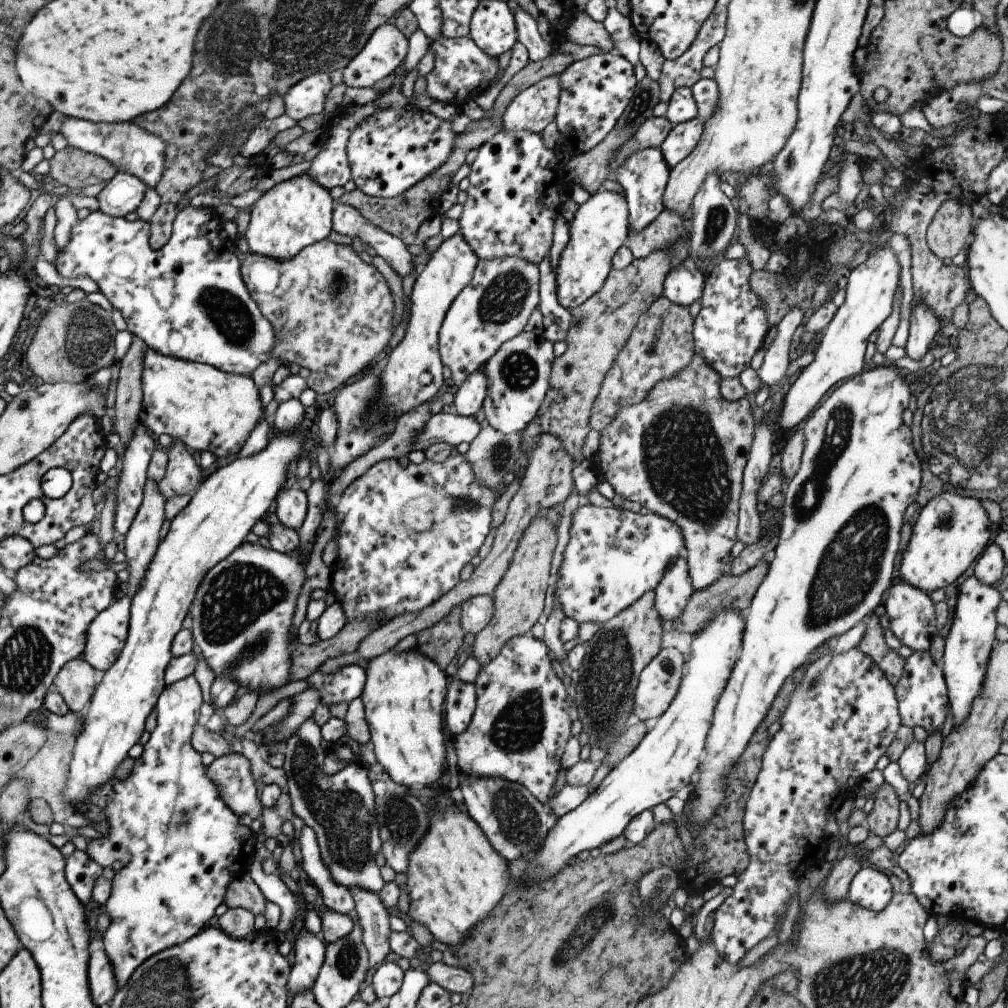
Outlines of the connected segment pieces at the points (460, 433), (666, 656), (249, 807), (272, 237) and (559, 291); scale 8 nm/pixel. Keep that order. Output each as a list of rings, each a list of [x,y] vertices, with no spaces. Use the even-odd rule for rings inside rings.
[[[436,413],[429,417],[424,426],[415,431],[411,440],[414,440],[410,447],[412,450],[423,452],[431,444],[447,443],[453,447],[460,442],[469,443],[477,432],[481,430],[481,425],[473,417],[457,416],[450,413]]]
[[[676,646],[660,648],[651,662],[641,669],[631,700],[631,716],[644,722],[661,716],[677,692],[683,657]]]
[[[229,752],[215,758],[207,768],[207,778],[219,786],[223,802],[237,814],[249,816],[251,820],[261,819],[262,804],[255,795],[249,761],[245,761],[240,752]]]
[[[307,174],[295,175],[275,184],[259,196],[250,210],[243,234],[249,254],[267,256],[273,260],[293,258],[302,248],[325,239],[331,232],[334,204],[329,191]]]
[[[599,190],[578,206],[568,222],[567,244],[553,268],[556,299],[565,310],[579,306],[601,288],[611,269],[611,257],[627,237],[627,221],[626,200],[617,192]]]

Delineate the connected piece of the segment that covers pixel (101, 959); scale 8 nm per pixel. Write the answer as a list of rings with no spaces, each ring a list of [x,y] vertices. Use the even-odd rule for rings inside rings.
[[[95,950],[89,953],[87,986],[89,996],[91,996],[93,1004],[97,1007],[101,1004],[107,1004],[117,990],[115,974],[113,974],[111,962],[105,956],[104,950]]]

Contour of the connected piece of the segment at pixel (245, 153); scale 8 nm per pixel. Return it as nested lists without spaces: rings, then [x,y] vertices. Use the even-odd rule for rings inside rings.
[[[285,113],[273,119],[260,118],[259,120],[261,121],[255,126],[239,150],[239,154],[247,159],[261,153],[274,139],[276,133],[296,124],[295,120],[289,118]]]

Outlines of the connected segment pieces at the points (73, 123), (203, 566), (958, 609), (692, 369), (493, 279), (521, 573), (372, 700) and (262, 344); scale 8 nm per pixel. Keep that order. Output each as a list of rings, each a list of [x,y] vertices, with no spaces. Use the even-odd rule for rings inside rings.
[[[63,116],[59,134],[71,148],[79,148],[85,152],[93,153],[113,164],[116,170],[133,174],[143,184],[154,188],[163,170],[163,152],[165,144],[159,136],[145,132],[141,126],[133,122],[118,123],[92,123],[86,120],[75,120]]]
[[[299,427],[290,432],[274,433],[261,452],[208,471],[190,495],[187,505],[170,520],[168,532],[151,556],[137,592],[130,597],[125,644],[117,660],[95,685],[87,714],[83,717],[83,730],[75,738],[67,784],[61,792],[65,809],[70,809],[71,813],[79,812],[79,806],[85,800],[107,784],[107,780],[114,778],[115,768],[139,740],[145,718],[165,685],[163,676],[172,657],[171,641],[182,627],[181,622],[201,579],[205,572],[245,541],[255,522],[261,521],[261,516],[282,488],[281,481],[286,480],[289,466],[293,470],[295,464],[291,462],[297,462],[303,452],[303,438],[293,434],[302,431],[307,432]]]
[[[973,575],[963,581],[956,594],[953,617],[944,638],[944,649],[939,664],[946,684],[948,709],[951,710],[951,720],[954,724],[959,724],[967,718],[971,710],[971,700],[979,694],[987,658],[996,642],[995,628],[998,624],[995,621],[995,610],[999,601],[1000,595],[995,586],[985,586]]]
[[[693,352],[689,364],[681,372],[669,380],[659,380],[641,402],[619,408],[615,418],[599,432],[596,451],[603,480],[617,496],[637,502],[655,516],[677,524],[683,535],[684,558],[693,591],[707,588],[727,573],[729,550],[736,541],[742,470],[757,416],[747,397],[733,402],[723,400],[719,394],[720,379],[703,356]]]
[[[515,256],[477,261],[469,284],[466,284],[451,301],[438,330],[439,358],[442,366],[449,368],[454,388],[461,386],[467,376],[485,364],[501,344],[523,331],[527,318],[540,301],[538,280],[538,266]]]
[[[541,512],[532,518],[518,540],[509,568],[503,573],[499,584],[491,594],[493,599],[491,620],[483,630],[474,634],[471,656],[475,658],[479,668],[485,666],[489,660],[493,660],[503,648],[503,644],[513,636],[537,632],[536,622],[543,610],[545,590],[552,583],[549,577],[549,566],[551,566],[551,555],[557,542],[555,529],[553,524],[549,524],[544,512]]]
[[[385,650],[367,662],[365,668],[365,684],[359,696],[363,703],[365,722],[370,734],[371,744],[376,762],[387,772],[387,776],[405,788],[415,784],[427,787],[439,787],[439,778],[443,776],[447,762],[445,761],[445,736],[441,724],[441,705],[446,695],[447,678],[427,656],[415,650]]]
[[[185,205],[182,210],[176,212],[172,222],[171,236],[169,236],[169,240],[167,240],[158,251],[151,250],[151,247],[145,242],[145,221],[139,219],[133,220],[135,222],[127,221],[125,217],[107,216],[99,211],[91,211],[83,219],[77,218],[71,227],[68,243],[63,249],[56,252],[55,260],[52,263],[56,272],[59,272],[59,276],[63,278],[73,278],[78,275],[89,276],[97,285],[98,291],[105,296],[105,300],[111,304],[112,308],[119,310],[125,321],[126,330],[129,331],[132,336],[139,336],[149,349],[159,352],[161,356],[175,357],[179,358],[179,360],[206,364],[223,372],[243,374],[245,376],[250,376],[251,372],[253,372],[261,362],[265,362],[267,358],[271,357],[271,348],[273,348],[273,342],[275,340],[274,328],[271,328],[271,324],[261,316],[255,301],[251,300],[251,296],[249,296],[241,280],[240,264],[237,256],[232,253],[229,244],[227,244],[223,238],[219,238],[219,233],[223,226],[222,221],[214,210],[207,207],[197,208],[195,206]]]

